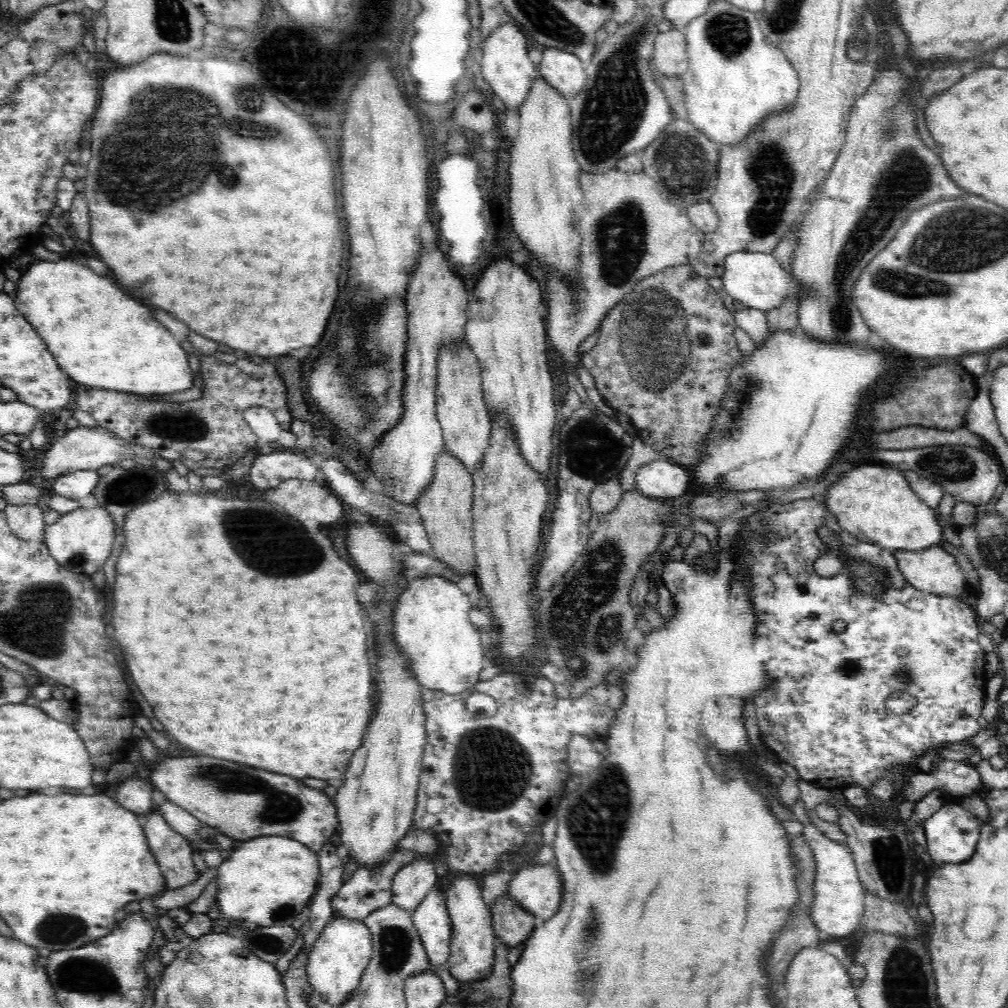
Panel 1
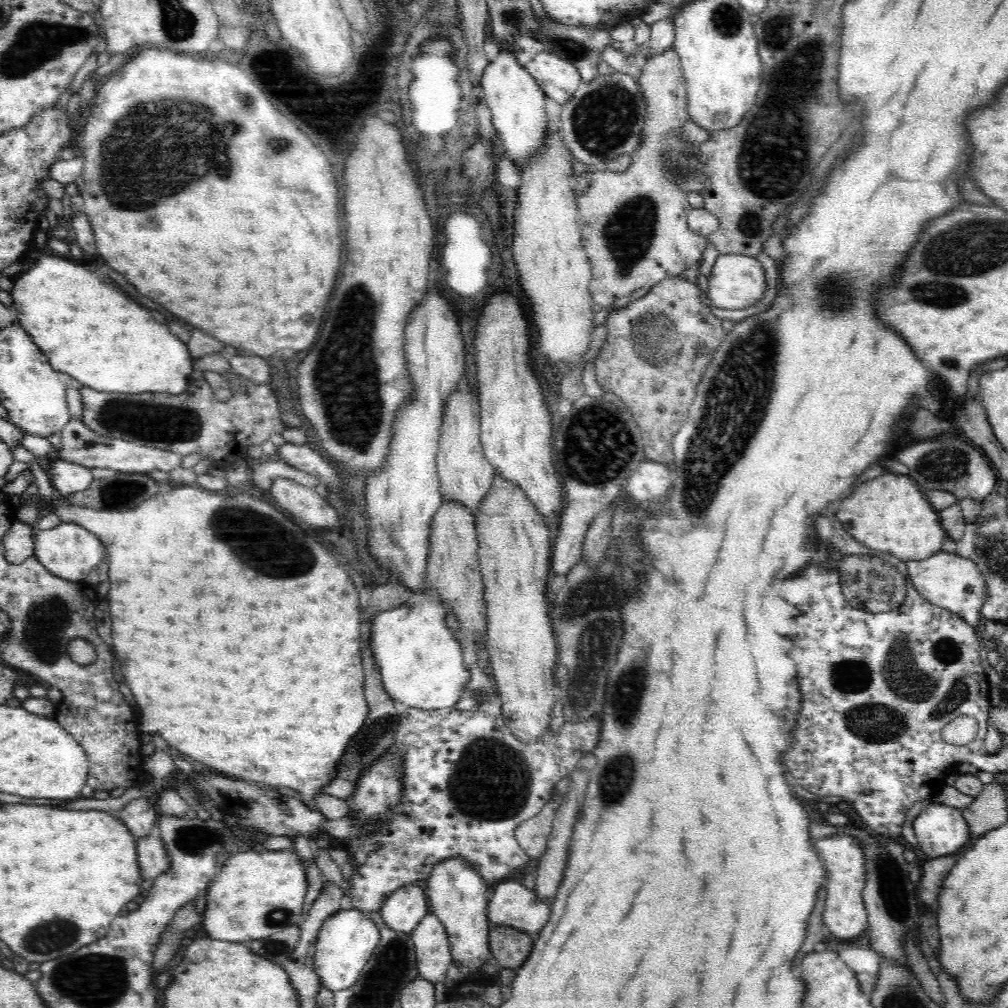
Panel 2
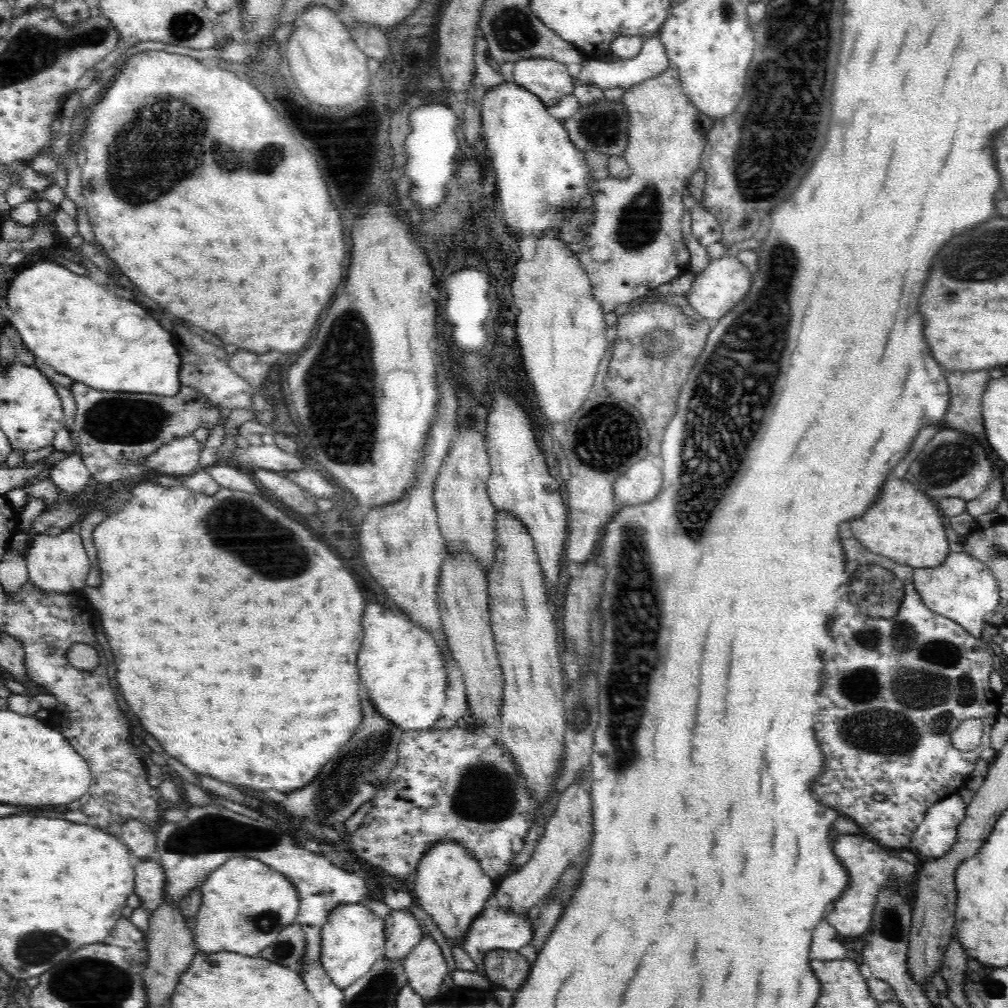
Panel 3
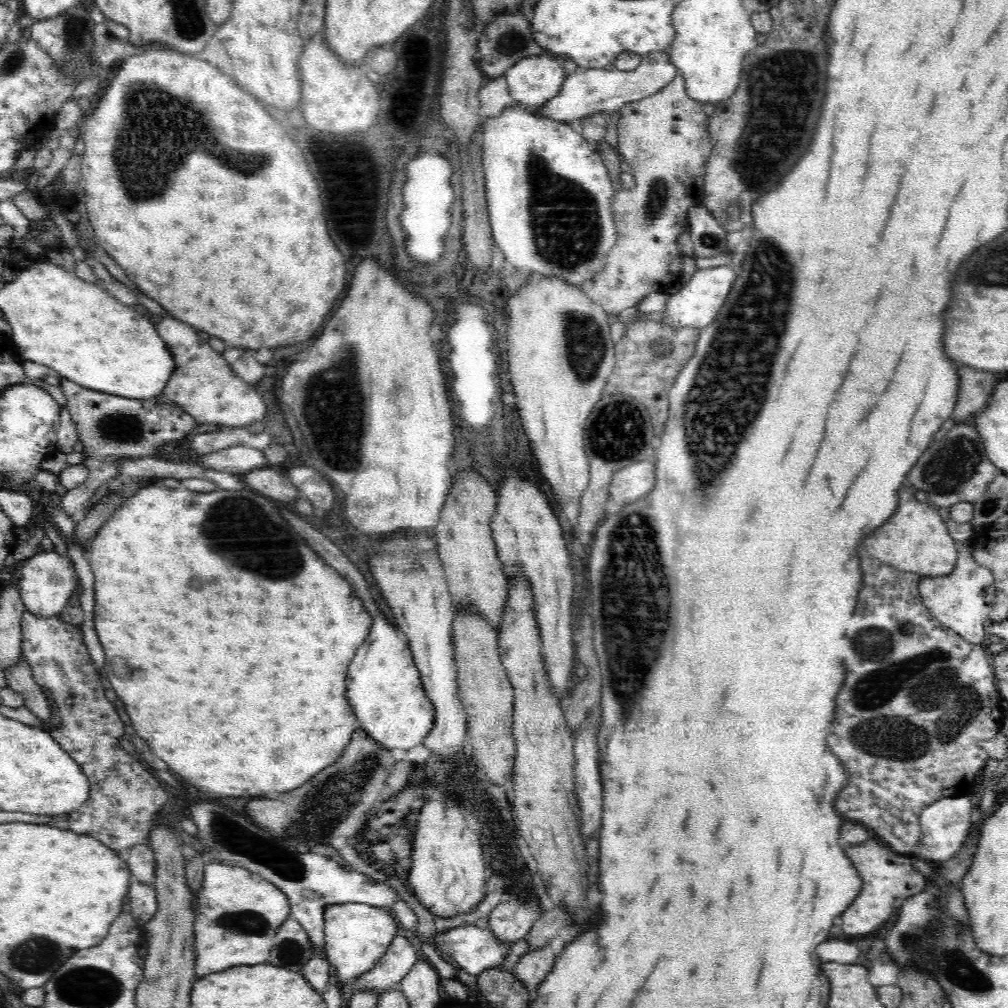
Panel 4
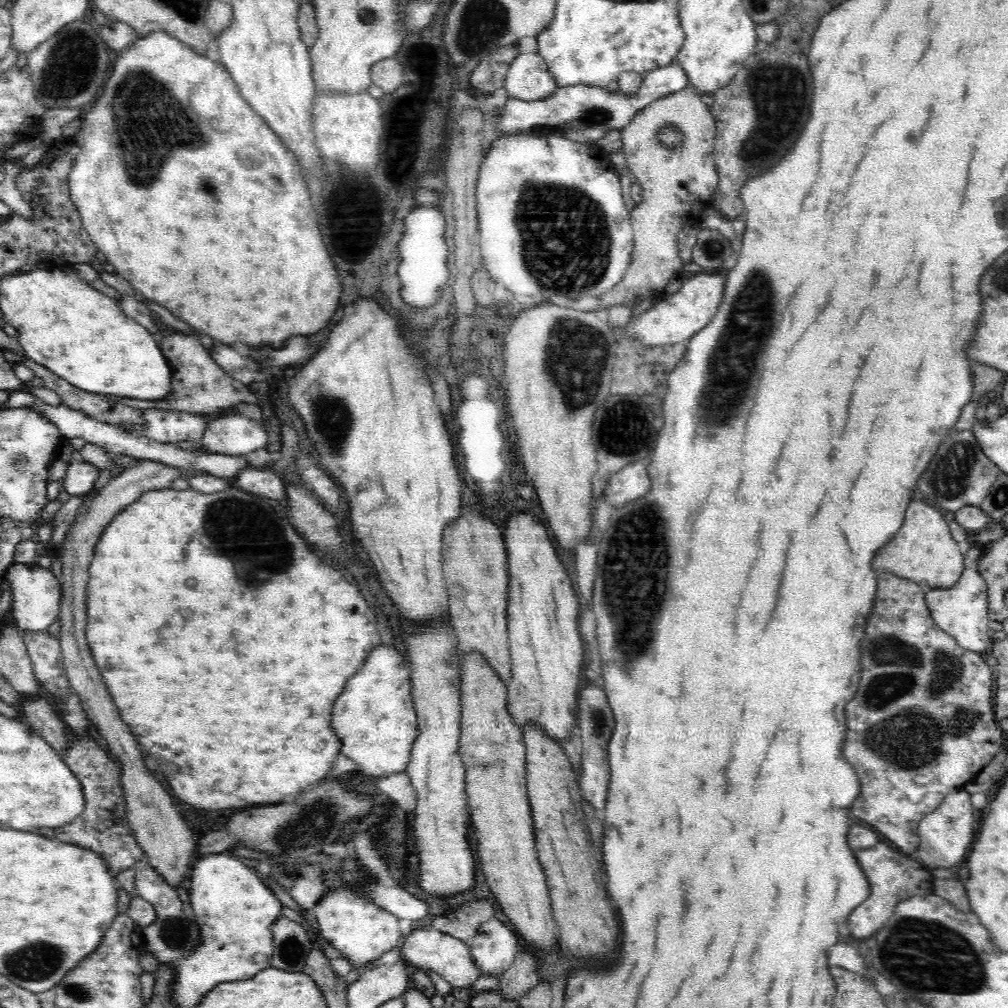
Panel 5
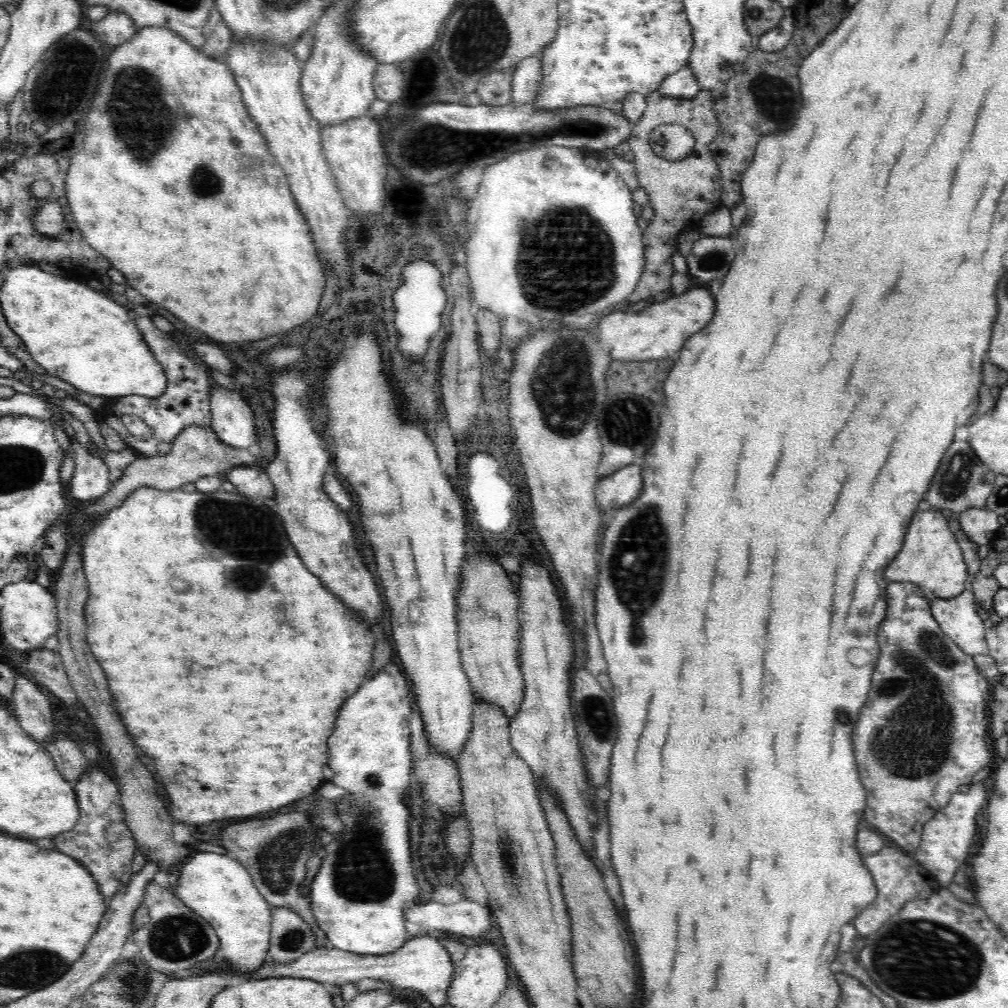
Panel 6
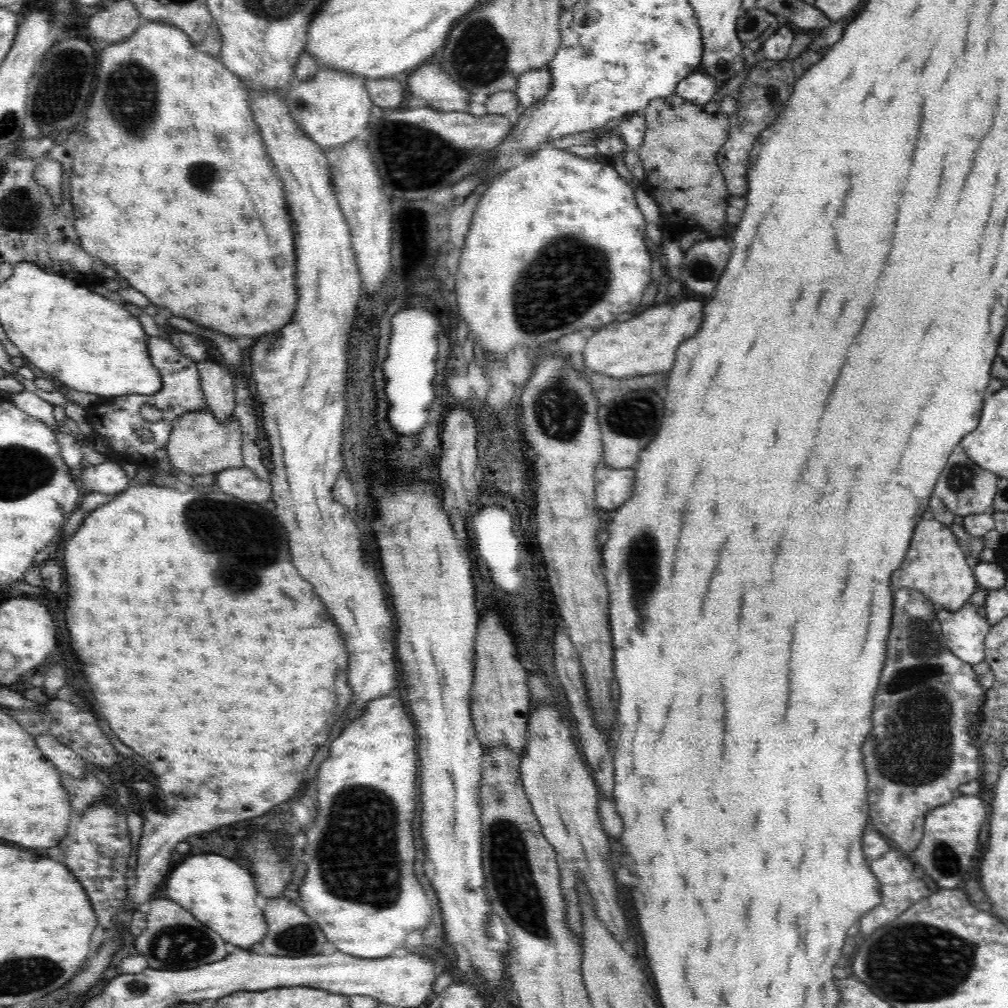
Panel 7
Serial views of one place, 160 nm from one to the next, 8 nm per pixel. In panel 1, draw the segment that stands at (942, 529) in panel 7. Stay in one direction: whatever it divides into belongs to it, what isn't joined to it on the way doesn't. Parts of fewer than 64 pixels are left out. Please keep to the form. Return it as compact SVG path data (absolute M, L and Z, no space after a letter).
M881 464L863 465L861 468L851 469L838 482L834 482L823 502L827 509L837 518L839 525L854 538L862 542L878 544L890 551L894 550L924 550L928 546L939 545L943 540L943 531L936 521L936 512L930 508L910 487L903 472L895 466Z

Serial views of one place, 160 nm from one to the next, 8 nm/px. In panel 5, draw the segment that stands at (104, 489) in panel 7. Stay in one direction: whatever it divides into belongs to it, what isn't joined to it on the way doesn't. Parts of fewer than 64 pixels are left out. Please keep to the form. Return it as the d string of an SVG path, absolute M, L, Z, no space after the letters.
M82 457L69 463L67 474L64 478L64 490L71 496L92 495L96 489L94 484L98 480L100 469L87 463Z

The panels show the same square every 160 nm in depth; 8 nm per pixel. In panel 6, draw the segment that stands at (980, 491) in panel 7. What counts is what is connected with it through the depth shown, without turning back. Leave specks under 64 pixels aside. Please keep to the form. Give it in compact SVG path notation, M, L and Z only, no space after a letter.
M956 441L950 444L944 460L940 462L940 468L932 480L932 486L928 488L926 500L932 504L930 508L941 510L947 514L964 512L970 508L984 508L994 488L996 474L990 471L986 464L972 450L967 441Z

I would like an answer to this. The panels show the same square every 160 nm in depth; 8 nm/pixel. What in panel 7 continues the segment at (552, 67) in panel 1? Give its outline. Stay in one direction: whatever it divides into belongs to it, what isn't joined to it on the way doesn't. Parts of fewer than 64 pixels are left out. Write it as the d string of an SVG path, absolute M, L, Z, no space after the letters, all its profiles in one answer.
M547 67L528 70L518 78L516 94L524 108L534 106L538 100L546 96L550 89L552 75Z

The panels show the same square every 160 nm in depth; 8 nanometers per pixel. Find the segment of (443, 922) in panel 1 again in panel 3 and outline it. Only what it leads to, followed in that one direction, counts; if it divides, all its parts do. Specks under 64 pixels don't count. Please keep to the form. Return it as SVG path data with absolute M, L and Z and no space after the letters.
M427 932L414 947L403 963L407 986L422 997L427 1007L439 999L438 989L448 974L448 966L440 947Z

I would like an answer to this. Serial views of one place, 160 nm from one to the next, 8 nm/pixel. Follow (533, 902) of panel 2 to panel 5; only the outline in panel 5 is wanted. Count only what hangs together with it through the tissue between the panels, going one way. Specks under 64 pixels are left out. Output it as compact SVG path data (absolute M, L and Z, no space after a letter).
M427 928L413 930L394 951L394 956L402 957L410 968L413 970L421 970L422 972L436 972L438 976L442 976L442 980L446 980L451 988L470 987L479 976L479 966L472 961L470 957L469 943L462 942L453 936L448 936L439 930Z

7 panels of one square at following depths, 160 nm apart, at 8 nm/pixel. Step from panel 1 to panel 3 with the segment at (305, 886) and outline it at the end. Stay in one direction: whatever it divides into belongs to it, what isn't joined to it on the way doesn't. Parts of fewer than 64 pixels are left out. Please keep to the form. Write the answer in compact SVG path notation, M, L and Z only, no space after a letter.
M232 858L222 863L200 888L202 903L194 919L195 949L204 955L232 952L256 957L276 942L280 931L295 922L298 891L292 881L252 858Z

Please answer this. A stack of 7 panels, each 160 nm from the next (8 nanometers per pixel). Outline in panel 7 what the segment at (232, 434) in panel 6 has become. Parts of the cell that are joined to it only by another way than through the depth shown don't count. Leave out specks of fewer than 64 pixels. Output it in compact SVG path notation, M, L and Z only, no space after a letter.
M212 360L198 362L196 366L207 407L222 423L229 421L234 417L236 389L228 369L218 366Z

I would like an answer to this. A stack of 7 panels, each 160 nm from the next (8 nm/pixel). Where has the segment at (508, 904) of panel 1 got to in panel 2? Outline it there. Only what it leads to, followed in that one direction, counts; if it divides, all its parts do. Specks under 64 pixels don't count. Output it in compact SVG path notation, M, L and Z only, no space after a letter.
M491 926L489 947L491 957L506 970L518 970L526 962L533 944L528 932L514 930L511 926Z

